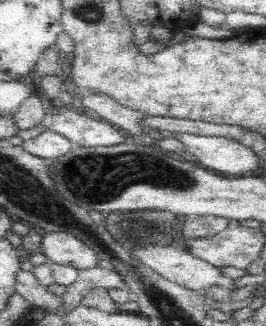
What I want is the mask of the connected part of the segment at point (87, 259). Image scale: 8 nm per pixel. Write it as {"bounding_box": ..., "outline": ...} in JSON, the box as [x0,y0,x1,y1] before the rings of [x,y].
{"bounding_box":[43,232,101,271],"outline":[[[68,232],[44,233],[43,248],[48,260],[74,267],[79,271],[92,269],[98,266],[101,260],[96,249]]]}

